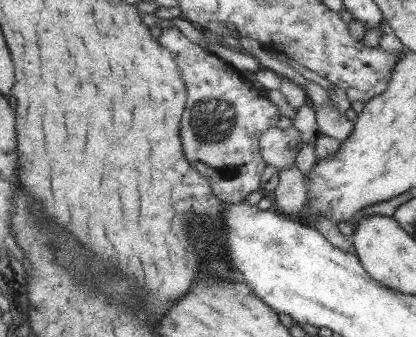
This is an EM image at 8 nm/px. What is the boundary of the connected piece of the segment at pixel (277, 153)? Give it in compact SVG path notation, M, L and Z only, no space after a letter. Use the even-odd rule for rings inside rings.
M276 126L265 128L264 135L260 137L260 153L264 161L279 170L295 165L295 156L301 146L301 136L299 132L293 132L292 126L284 130Z

